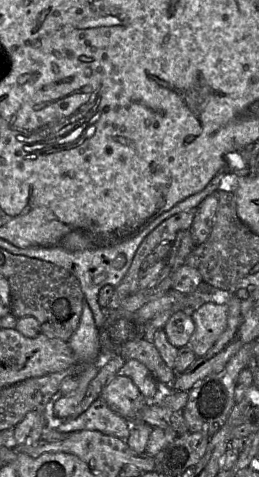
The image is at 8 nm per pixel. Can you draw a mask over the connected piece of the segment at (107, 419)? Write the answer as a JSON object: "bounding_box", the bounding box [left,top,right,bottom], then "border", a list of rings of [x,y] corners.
{"bounding_box":[52,397,132,440],"border":[[[98,397],[89,408],[77,418],[60,419],[52,429],[73,433],[81,430],[97,430],[127,440],[132,424],[119,414],[110,410],[105,401]]]}

